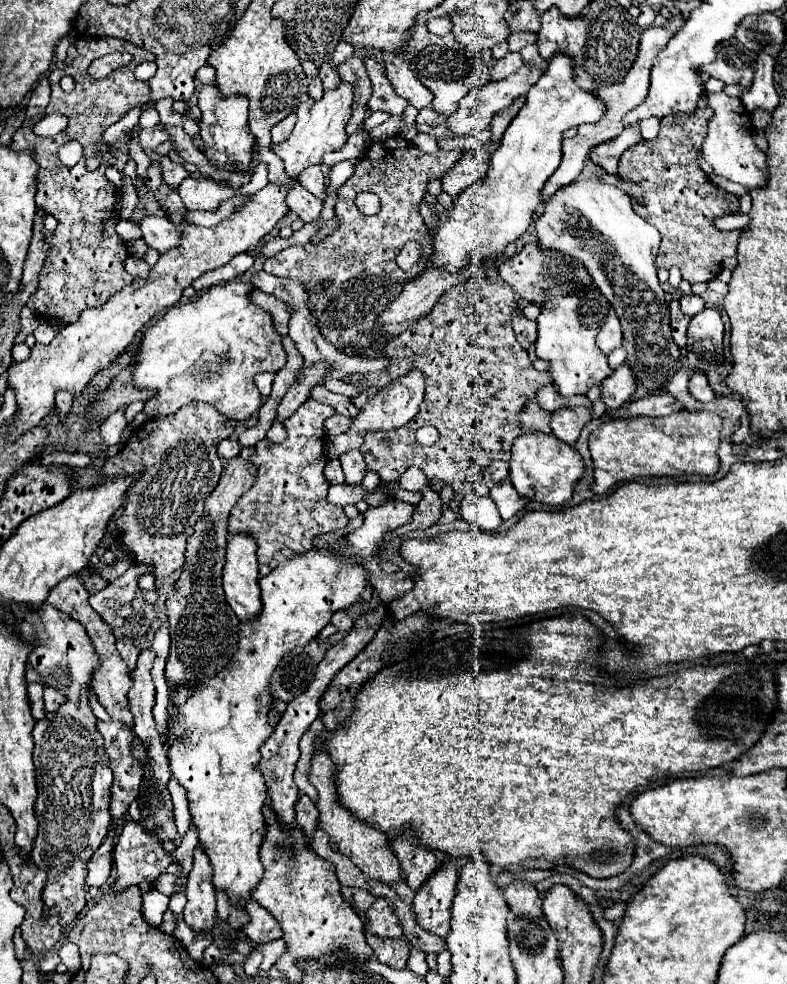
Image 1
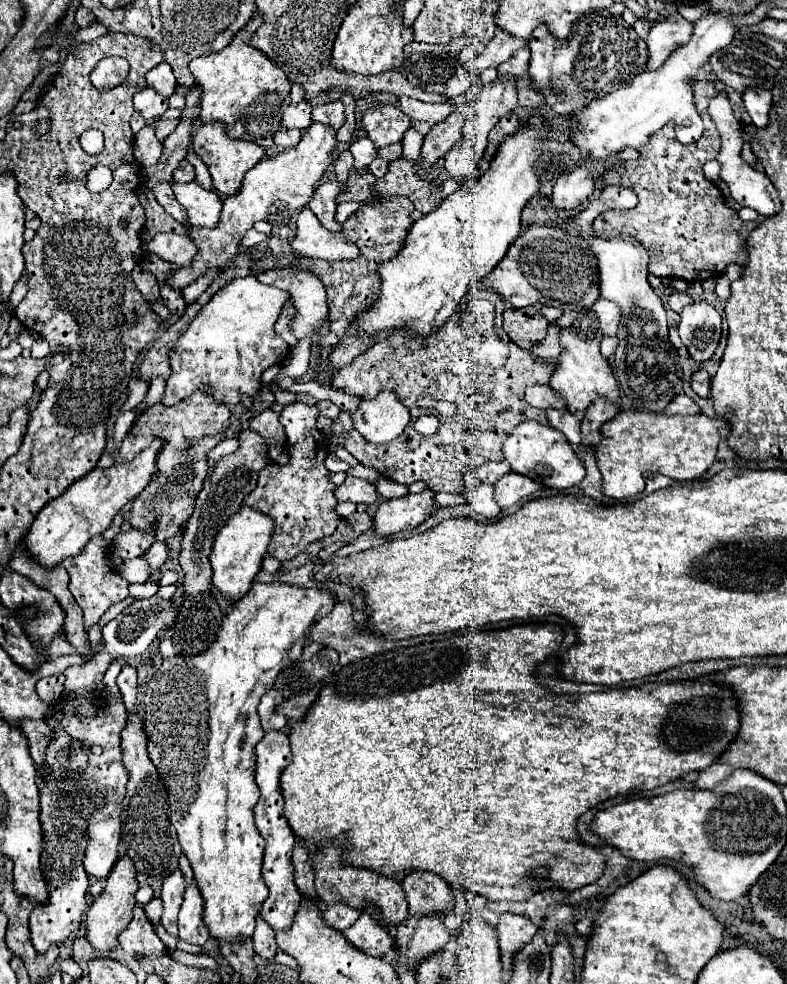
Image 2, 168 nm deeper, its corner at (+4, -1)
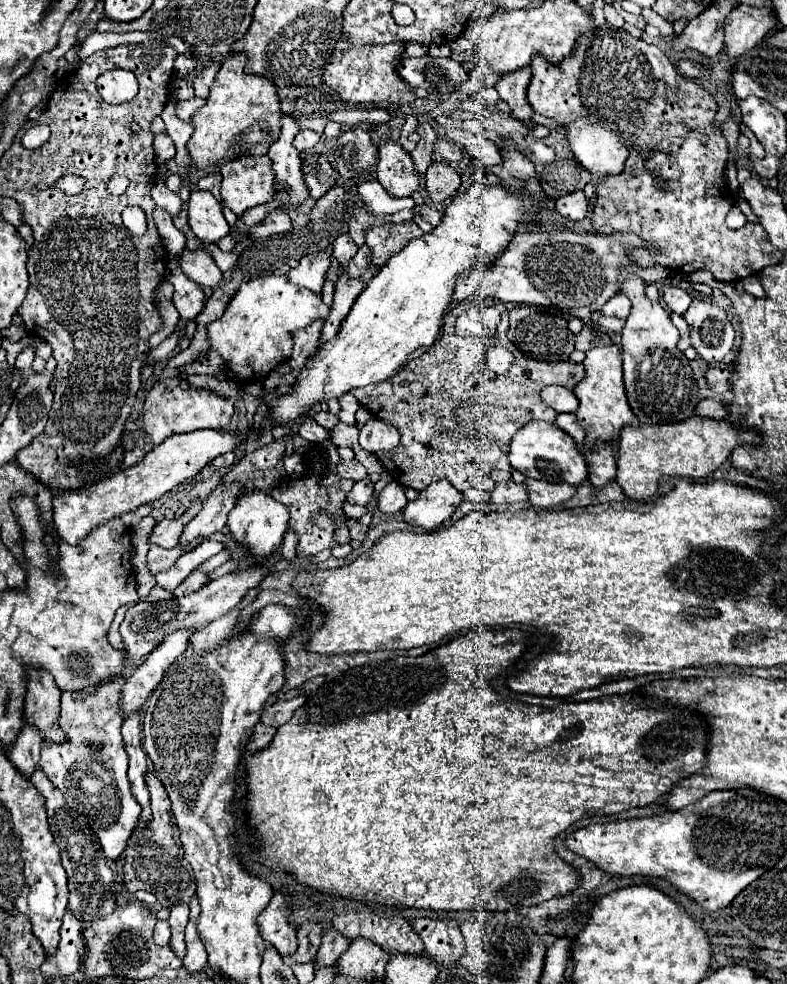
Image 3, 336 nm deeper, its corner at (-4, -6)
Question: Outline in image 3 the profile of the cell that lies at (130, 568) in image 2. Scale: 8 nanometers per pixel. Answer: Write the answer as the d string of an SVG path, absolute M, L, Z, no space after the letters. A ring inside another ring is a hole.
M148 544L150 546L150 552L148 552L148 570L156 576L158 572L164 572L168 568L174 566L176 558L182 554L182 548L176 546L172 550L162 550L162 548L156 548L154 544Z

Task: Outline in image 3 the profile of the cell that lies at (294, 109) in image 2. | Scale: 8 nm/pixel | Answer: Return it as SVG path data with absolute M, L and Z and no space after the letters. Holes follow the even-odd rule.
M282 114L282 134L280 134L278 142L274 142L272 148L268 150L268 156L274 162L276 186L288 186L292 192L292 196L288 200L288 208L298 206L304 200L308 200L308 188L304 184L300 152L292 146L294 138L300 130L302 130L300 124L290 114Z

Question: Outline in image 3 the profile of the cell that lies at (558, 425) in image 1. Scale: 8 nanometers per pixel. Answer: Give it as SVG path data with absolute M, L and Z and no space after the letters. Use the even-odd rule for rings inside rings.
M558 414L556 424L558 424L566 434L570 434L570 436L576 440L578 446L584 444L584 430L578 426L574 414Z

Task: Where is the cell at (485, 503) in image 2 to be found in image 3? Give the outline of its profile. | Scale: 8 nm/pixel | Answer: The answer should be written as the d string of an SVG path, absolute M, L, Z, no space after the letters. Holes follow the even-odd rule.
M502 482L496 484L491 492L491 503L498 504L516 504L516 502L526 502L528 496L524 494L524 484L516 482Z

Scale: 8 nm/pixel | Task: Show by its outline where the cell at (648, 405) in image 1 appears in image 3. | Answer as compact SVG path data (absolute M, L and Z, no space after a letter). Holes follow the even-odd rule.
M708 398L708 400L700 400L700 404L696 406L696 414L698 416L706 416L706 418L724 418L726 416L726 406L722 406L718 400Z

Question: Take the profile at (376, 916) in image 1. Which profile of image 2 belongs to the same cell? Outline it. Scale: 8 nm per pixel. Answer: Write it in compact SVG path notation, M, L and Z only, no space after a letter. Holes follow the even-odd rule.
M362 913L358 921L352 927L348 927L348 931L342 931L342 935L356 949L374 957L384 957L384 953L392 949L392 943L394 943L388 931L384 931L384 927L378 927L376 921L368 913L366 915Z

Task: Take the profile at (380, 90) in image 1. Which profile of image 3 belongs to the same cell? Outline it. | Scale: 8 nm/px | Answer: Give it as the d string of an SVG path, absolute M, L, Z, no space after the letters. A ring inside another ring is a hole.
M382 140L378 146L376 174L380 184L400 198L410 196L414 190L418 190L420 184L410 154L392 140Z

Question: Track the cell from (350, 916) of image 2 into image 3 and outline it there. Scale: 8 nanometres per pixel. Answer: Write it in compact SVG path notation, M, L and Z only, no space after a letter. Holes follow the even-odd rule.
M330 928L322 936L322 944L320 944L320 950L318 950L318 962L322 966L334 964L344 954L348 944L350 944L350 938L340 936L340 932L336 932L336 928Z

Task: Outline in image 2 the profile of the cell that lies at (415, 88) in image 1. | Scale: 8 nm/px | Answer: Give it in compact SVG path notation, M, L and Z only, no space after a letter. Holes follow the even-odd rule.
M398 97L398 107L414 121L426 121L430 125L442 123L448 115L452 115L452 111L456 109L454 103L440 103L440 105L432 105L432 103L422 103L410 97Z

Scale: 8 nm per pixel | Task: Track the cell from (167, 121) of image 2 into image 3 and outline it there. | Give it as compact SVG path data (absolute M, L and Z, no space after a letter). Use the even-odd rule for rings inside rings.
M192 98L192 100L186 100L186 102L178 102L178 104L176 104L176 116L178 116L182 122L190 124L194 112L196 112L198 108L202 108L204 104L206 104L206 100L202 100L202 98Z

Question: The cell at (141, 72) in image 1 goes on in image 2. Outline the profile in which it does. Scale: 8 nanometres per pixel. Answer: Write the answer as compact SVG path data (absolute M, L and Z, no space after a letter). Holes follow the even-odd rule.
M162 61L158 67L148 71L146 81L154 91L158 91L164 97L170 97L176 91L176 79L172 73L172 67L166 61Z

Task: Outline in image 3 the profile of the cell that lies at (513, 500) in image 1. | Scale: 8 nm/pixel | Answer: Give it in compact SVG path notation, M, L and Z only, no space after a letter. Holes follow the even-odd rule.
M526 480L526 492L528 492L528 504L536 506L536 508L548 508L548 506L556 506L564 500L568 500L570 496L576 494L574 486L568 484L550 484L544 480Z

